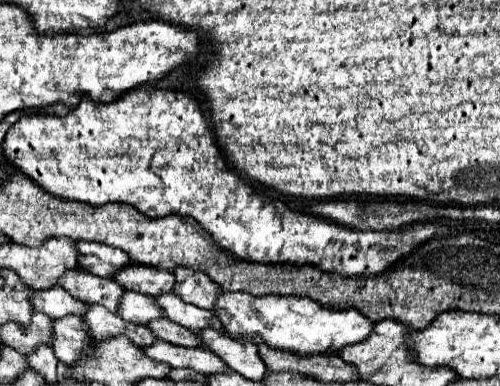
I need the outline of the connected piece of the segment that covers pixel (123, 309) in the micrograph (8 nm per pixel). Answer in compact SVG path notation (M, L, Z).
M127 292L123 296L123 302L119 304L119 316L133 324L149 324L155 318L163 318L163 310L153 298Z

